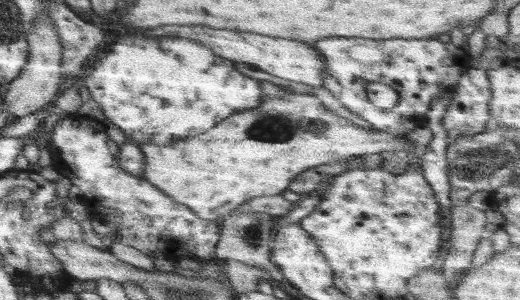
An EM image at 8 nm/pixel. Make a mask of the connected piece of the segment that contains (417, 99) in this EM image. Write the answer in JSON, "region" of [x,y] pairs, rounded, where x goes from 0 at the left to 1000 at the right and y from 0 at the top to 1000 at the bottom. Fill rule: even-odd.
{"region":[[[633,123],[598,143],[602,160],[610,160],[625,187],[625,250],[621,250],[621,287],[646,323],[660,357],[667,357],[673,373],[687,380],[694,397],[710,407],[725,433],[742,443],[763,447],[765,457],[779,457],[796,430],[819,423],[823,413],[823,373],[831,347],[831,327],[852,303],[873,287],[883,253],[902,223],[906,187],[885,157],[877,157],[867,140],[854,143],[842,127],[833,130],[667,130],[667,123]],[[710,277],[737,277],[767,313],[767,337],[756,363],[733,367],[721,357],[710,330],[702,293]]]}

